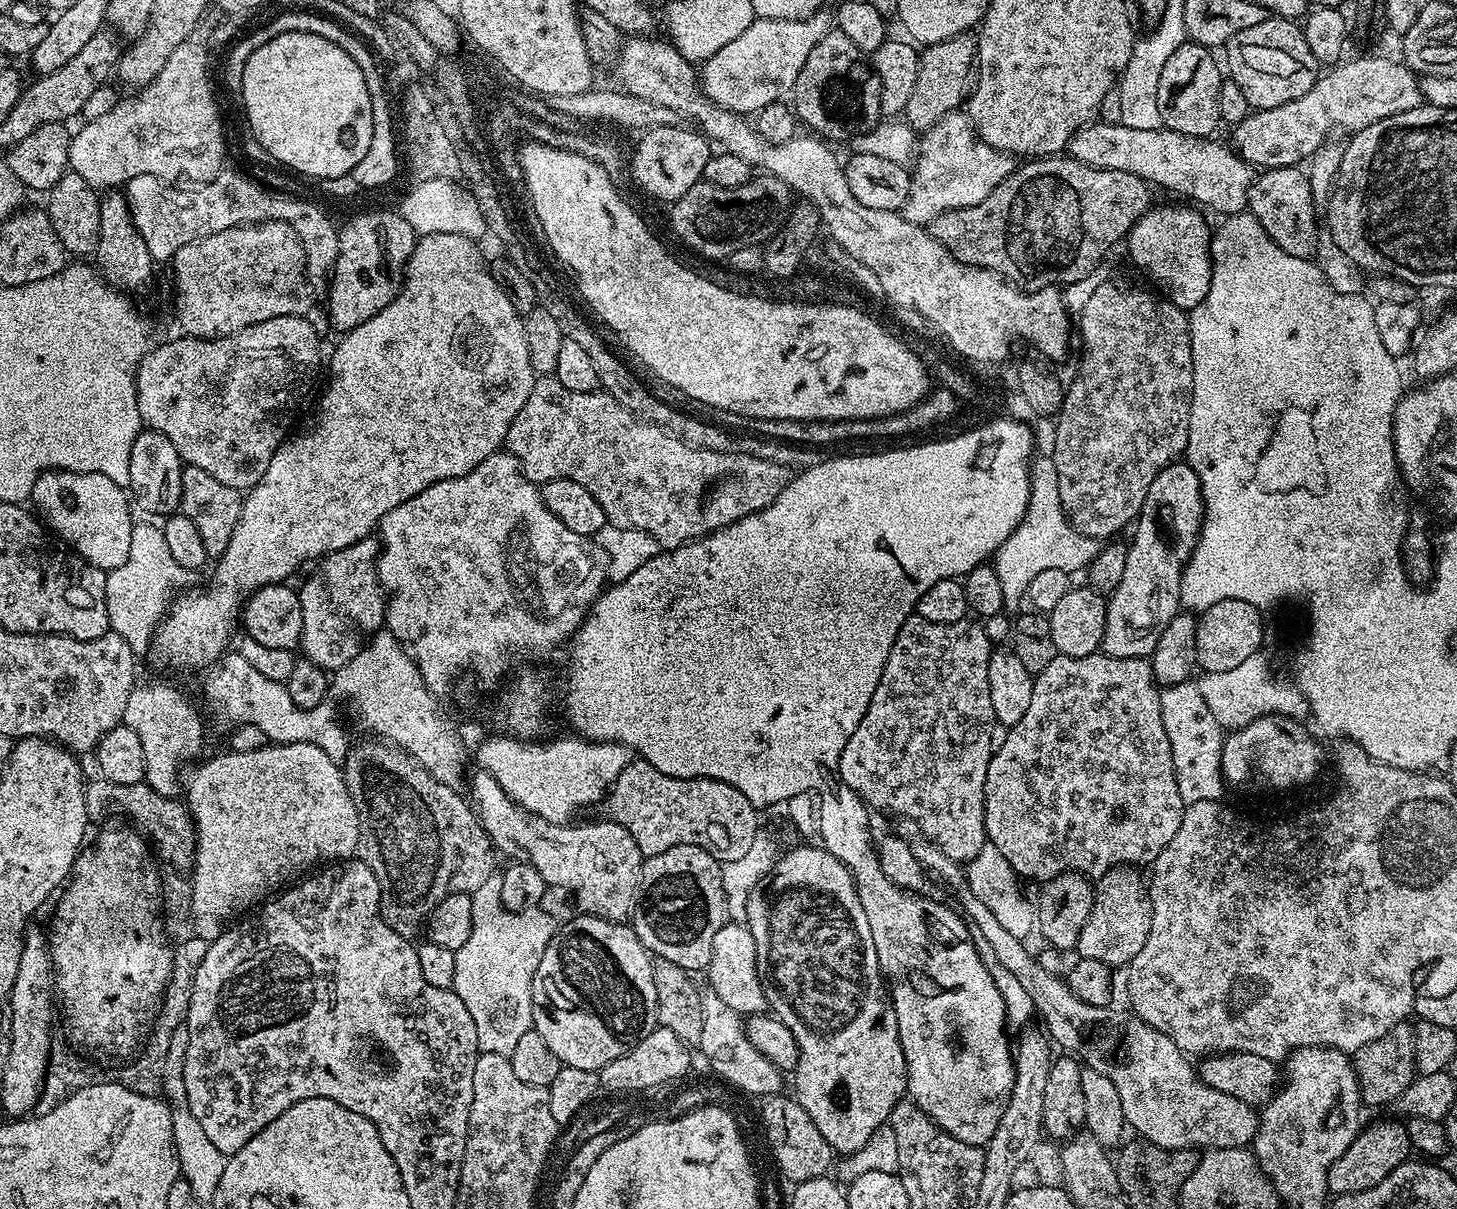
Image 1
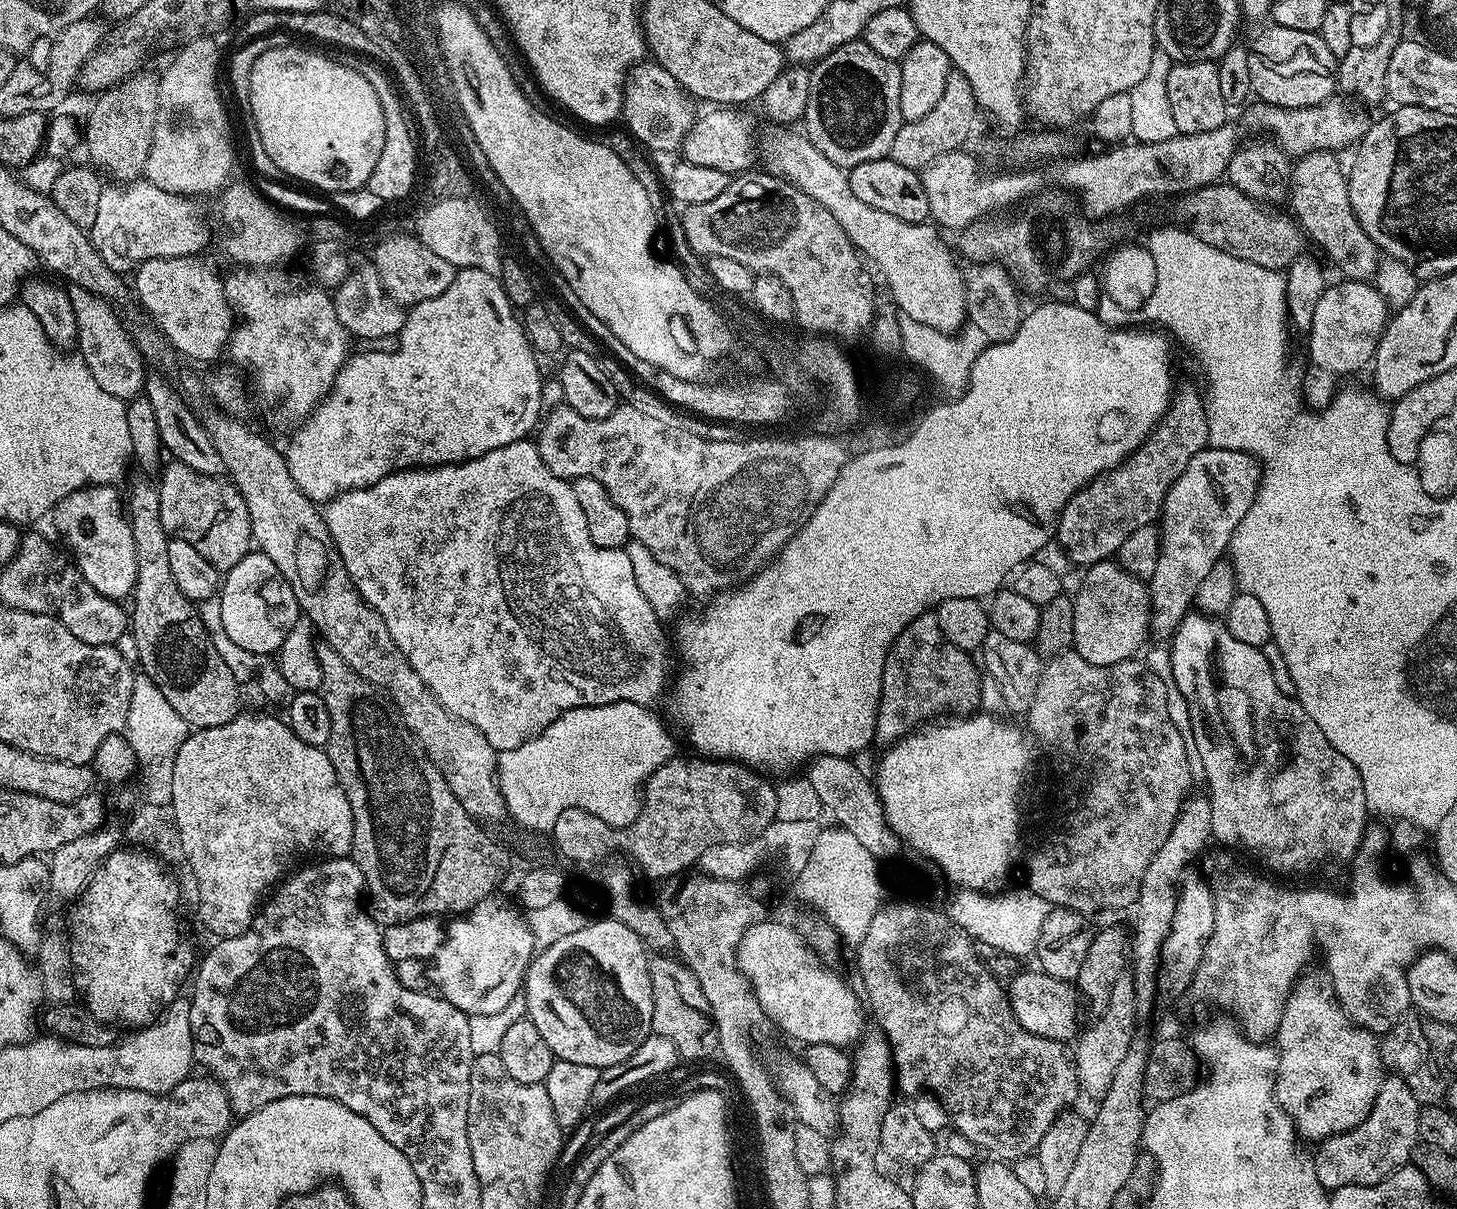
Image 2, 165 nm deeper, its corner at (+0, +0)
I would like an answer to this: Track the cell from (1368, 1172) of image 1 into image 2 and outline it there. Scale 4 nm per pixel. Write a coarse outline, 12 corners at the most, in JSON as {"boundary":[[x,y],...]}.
{"boundary":[[1384,1079],[1349,1132],[1319,1141],[1329,1190],[1370,1186],[1405,1167],[1420,1140],[1417,1093]]}

